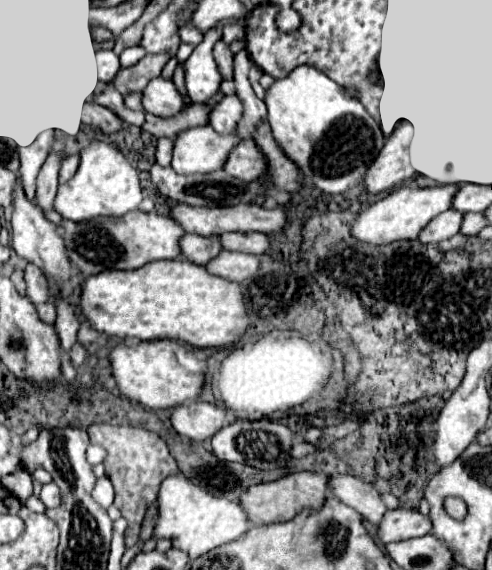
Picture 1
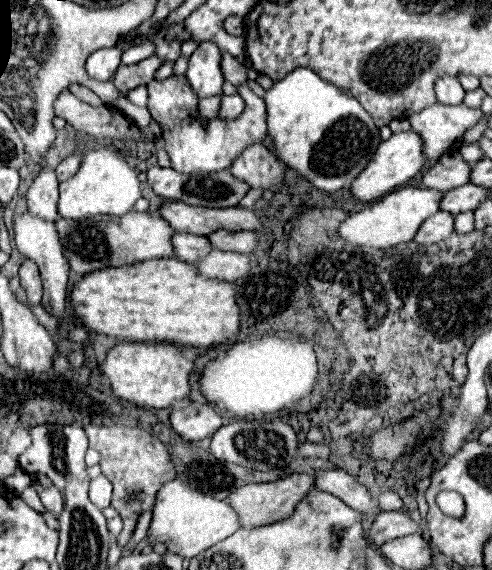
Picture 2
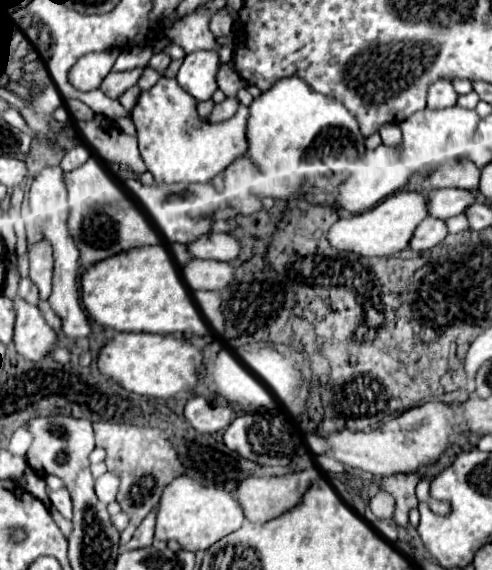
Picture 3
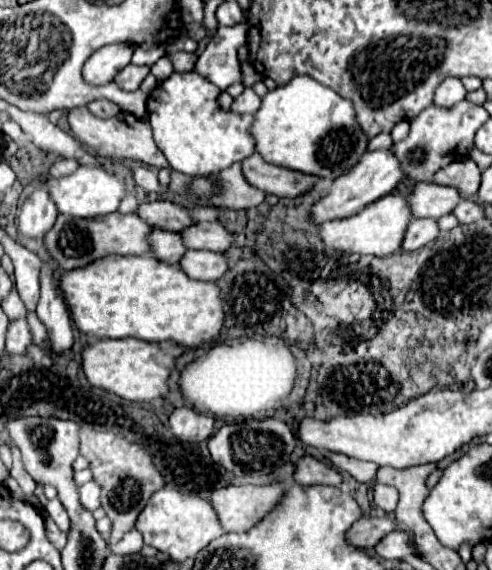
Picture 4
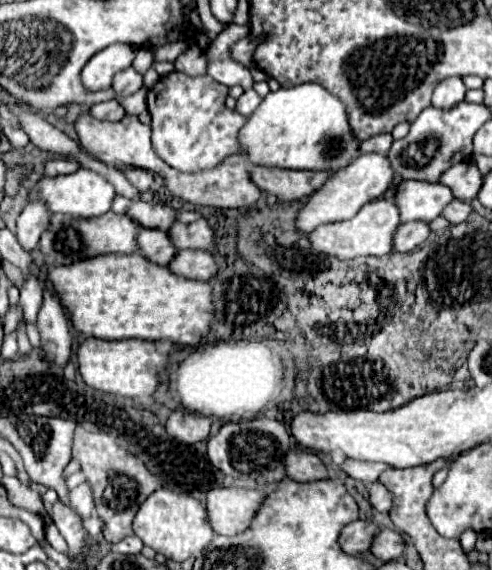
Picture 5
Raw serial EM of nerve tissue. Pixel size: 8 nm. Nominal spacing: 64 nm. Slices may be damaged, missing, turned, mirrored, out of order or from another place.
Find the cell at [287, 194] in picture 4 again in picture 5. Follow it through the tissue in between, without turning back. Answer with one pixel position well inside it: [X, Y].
[290, 186]

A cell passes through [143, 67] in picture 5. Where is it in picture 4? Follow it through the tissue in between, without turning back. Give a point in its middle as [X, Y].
[148, 54]

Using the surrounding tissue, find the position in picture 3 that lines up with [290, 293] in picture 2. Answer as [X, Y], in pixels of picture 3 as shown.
[284, 301]

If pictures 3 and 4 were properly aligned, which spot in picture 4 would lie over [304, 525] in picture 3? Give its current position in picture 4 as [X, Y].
[291, 532]

